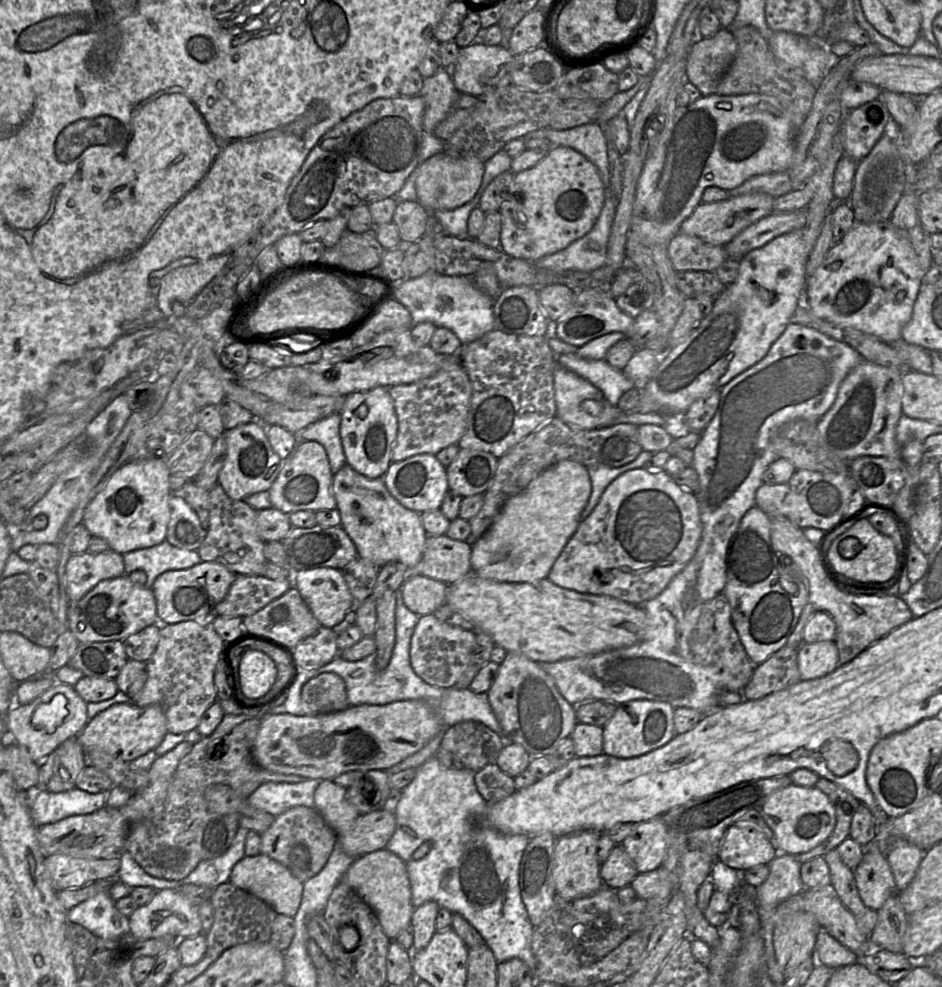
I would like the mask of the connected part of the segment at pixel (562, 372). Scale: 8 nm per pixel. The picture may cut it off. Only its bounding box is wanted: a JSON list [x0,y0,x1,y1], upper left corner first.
[553,363,625,430]

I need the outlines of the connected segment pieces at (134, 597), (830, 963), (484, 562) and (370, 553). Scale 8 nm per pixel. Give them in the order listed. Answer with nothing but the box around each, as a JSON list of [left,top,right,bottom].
[[67,574,157,643],[814,930,858,969],[471,460,591,583],[332,464,427,569]]

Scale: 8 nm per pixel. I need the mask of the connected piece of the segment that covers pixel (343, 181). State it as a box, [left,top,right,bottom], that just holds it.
[250,95,425,261]

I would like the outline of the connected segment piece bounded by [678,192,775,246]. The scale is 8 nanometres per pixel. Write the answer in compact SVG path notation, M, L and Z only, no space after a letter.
M754 192L729 197L724 201L714 203L701 202L694 212L682 222L678 233L697 237L710 245L724 246L746 227L770 215L773 212L774 199L769 194Z

